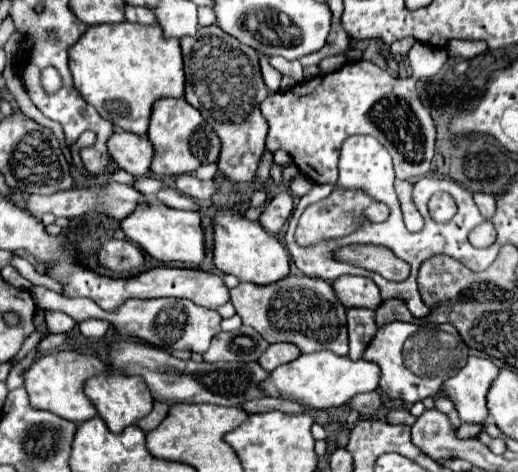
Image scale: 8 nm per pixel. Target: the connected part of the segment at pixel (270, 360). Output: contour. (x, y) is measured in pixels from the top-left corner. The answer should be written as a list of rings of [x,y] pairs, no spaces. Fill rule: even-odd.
[[[275,343],[259,357],[259,365],[265,367],[267,371],[273,371],[279,365],[285,365],[285,363],[297,359],[299,355],[301,355],[301,351],[299,351],[297,345],[293,345],[293,343]]]

